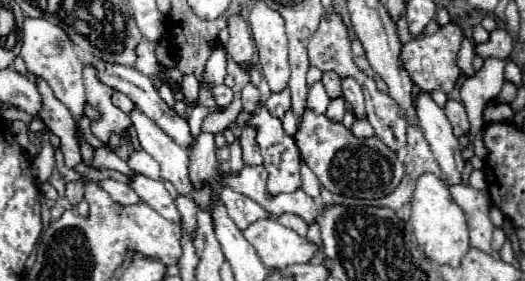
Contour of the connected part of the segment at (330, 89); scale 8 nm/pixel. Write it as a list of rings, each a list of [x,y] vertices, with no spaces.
[[[326,71],[326,73],[322,75],[322,83],[324,83],[326,93],[328,93],[330,97],[340,97],[340,95],[342,95],[342,93],[340,93],[340,77],[338,77],[336,73]]]

